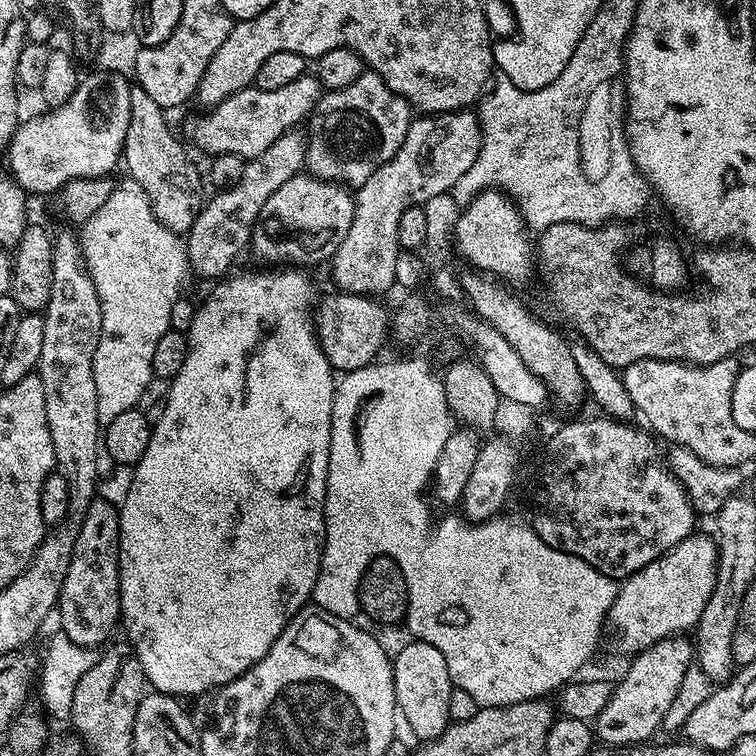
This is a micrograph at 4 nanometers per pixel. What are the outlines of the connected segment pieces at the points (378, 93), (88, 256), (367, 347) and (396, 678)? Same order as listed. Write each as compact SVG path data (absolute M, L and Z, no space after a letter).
M366 70L358 78L358 82L354 82L342 90L325 91L321 95L315 112L312 113L306 124L308 149L304 155L304 162L307 171L311 175L317 176L319 180L332 180L335 184L345 185L352 190L361 188L366 182L366 178L370 178L370 174L374 174L374 170L378 170L378 166L390 162L390 158L394 158L394 154L398 154L398 146L402 146L413 119L412 105L403 96L391 92L377 72Z
M124 178L121 184L117 183L113 187L110 198L106 198L106 202L98 209L98 214L94 214L79 229L78 239L84 255L84 264L88 267L88 273L94 282L94 290L98 290L98 302L102 308L102 330L98 338L98 350L94 350L94 386L98 390L98 422L101 426L105 426L118 417L118 414L135 409L140 404L138 402L143 398L148 383L153 383L152 363L154 362L154 350L158 346L158 338L162 338L162 334L166 334L172 328L170 310L174 307L174 302L181 299L183 292L180 291L183 290L184 283L190 280L188 246L182 239L181 233L171 232L162 222L158 222L150 206L150 198L144 193L142 186L138 186L138 182L134 182L131 178Z
M337 291L336 296L328 296L314 308L314 329L320 346L337 373L353 372L373 363L390 336L390 312L384 309L379 299L359 296L353 292Z
M409 639L409 644L392 660L392 681L399 715L417 736L417 741L431 742L448 729L450 723L450 694L453 690L450 670L446 670L446 658L442 650L430 646L430 642Z

